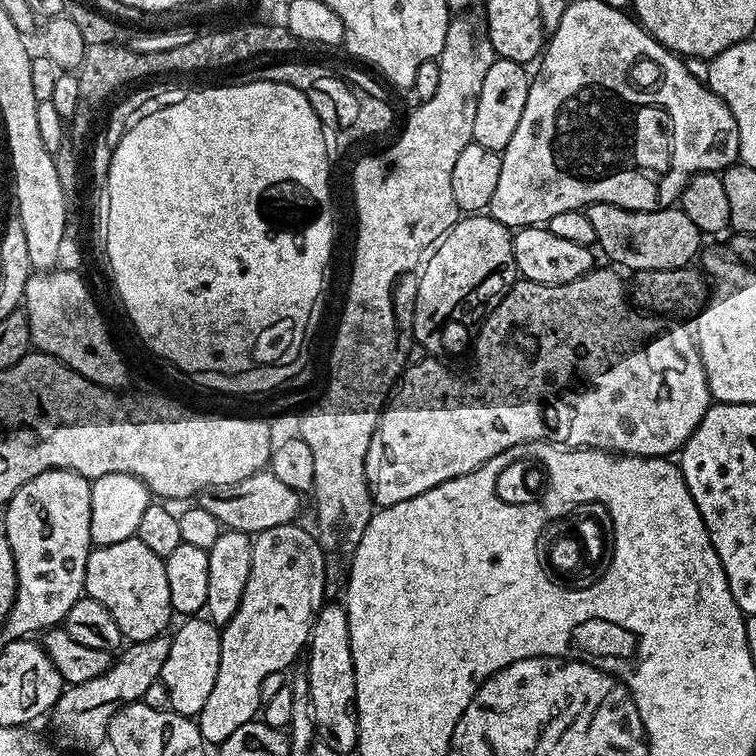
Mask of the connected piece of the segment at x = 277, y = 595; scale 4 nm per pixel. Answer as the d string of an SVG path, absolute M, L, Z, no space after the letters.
M324 564L316 566L272 566L270 576L254 576L254 566L250 566L248 581L240 599L238 610L223 625L220 633L220 661L218 662L218 678L214 678L214 688L196 717L199 732L205 743L219 746L230 734L234 734L239 726L257 717L262 706L260 687L266 674L274 671L290 669L296 655L305 651L312 634L312 626L317 612L325 603Z

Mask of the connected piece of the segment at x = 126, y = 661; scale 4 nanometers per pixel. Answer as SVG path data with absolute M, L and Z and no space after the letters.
M161 634L149 640L138 642L137 644L129 643L115 657L113 666L108 672L88 682L65 687L61 691L60 697L56 700L50 713L53 728L82 748L98 748L101 745L104 746L107 741L110 718L114 713L128 704L139 703L145 697L143 695L151 688L152 683L155 685L159 681L160 671L166 662L166 654L170 654L170 642L172 639L173 637L171 635Z

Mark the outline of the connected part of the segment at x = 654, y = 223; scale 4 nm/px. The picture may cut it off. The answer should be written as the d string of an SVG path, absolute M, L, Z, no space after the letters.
M590 204L586 211L594 226L598 248L613 260L613 265L621 264L616 265L621 269L632 268L633 273L638 273L686 268L700 252L702 234L678 206L635 212L613 204Z

